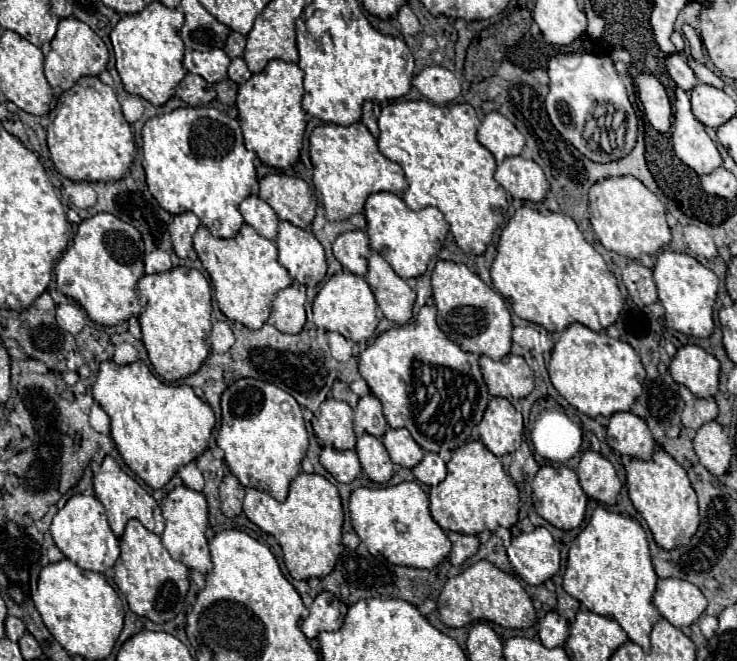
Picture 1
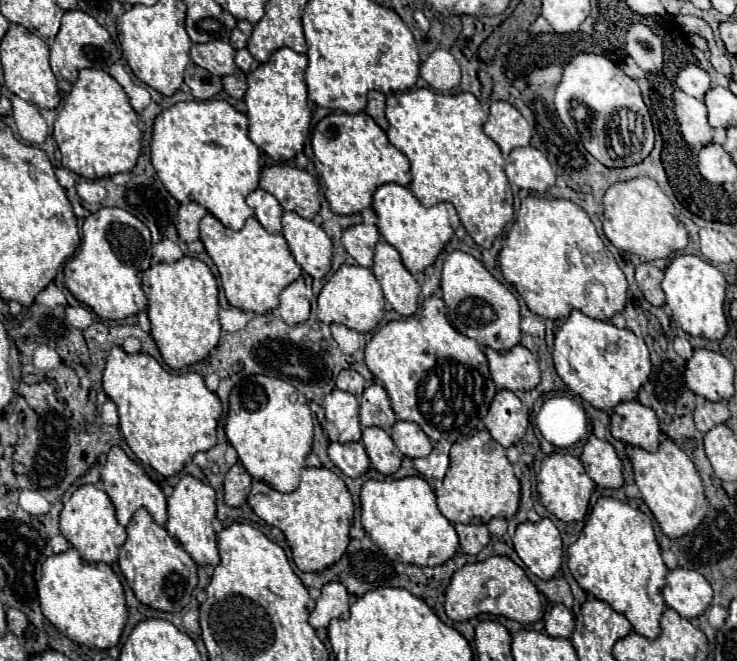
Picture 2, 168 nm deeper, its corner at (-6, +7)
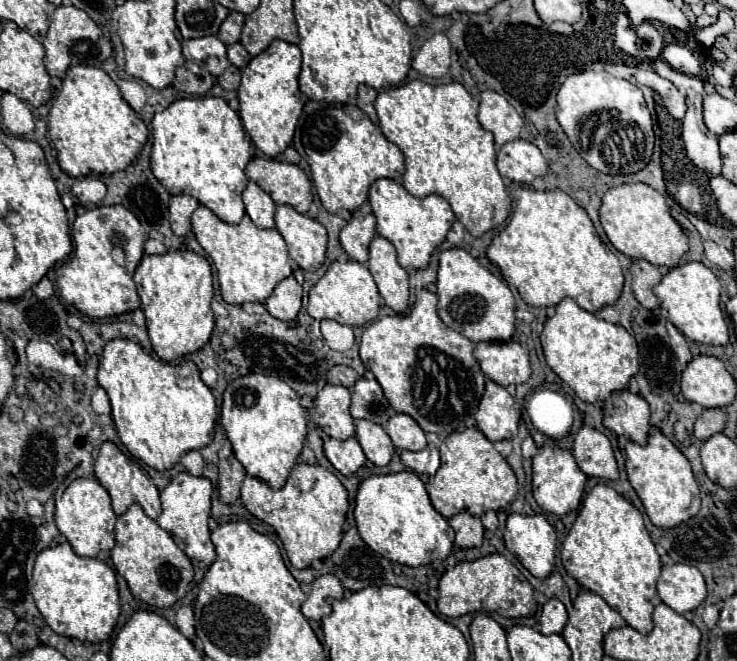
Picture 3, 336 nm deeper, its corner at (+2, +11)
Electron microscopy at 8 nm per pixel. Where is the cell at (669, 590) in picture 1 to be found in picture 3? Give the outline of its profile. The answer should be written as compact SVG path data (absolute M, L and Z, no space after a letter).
M676 563L672 567L664 565L656 589L660 599L676 613L692 611L706 599L702 573L696 567L682 563Z

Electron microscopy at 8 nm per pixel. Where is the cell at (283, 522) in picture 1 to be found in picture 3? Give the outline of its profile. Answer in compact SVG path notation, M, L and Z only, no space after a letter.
M306 463L294 465L286 485L278 491L264 481L246 475L242 483L242 503L254 517L276 529L288 561L296 569L306 569L312 561L326 559L336 551L348 513L348 493L340 479L320 465Z

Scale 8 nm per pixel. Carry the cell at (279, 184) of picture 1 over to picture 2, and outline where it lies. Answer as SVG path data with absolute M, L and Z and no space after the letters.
M270 165L260 173L260 187L274 195L284 211L312 219L320 211L320 185L306 170Z

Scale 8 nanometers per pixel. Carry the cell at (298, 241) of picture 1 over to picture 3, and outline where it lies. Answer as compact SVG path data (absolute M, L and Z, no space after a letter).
M290 205L276 207L276 229L288 245L290 257L304 271L316 271L326 257L326 229L316 219L298 213Z

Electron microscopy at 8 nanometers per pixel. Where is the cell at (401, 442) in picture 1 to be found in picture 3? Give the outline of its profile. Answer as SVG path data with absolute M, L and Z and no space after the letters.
M392 415L388 419L388 423L384 425L388 437L392 439L394 447L398 449L406 449L406 451L420 451L426 447L426 437L424 431L420 429L420 425L408 417L408 415Z

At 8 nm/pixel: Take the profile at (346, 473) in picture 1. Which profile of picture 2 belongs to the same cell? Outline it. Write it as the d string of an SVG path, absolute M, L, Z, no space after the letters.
M332 443L328 447L330 461L348 477L360 477L368 471L370 459L362 443Z

